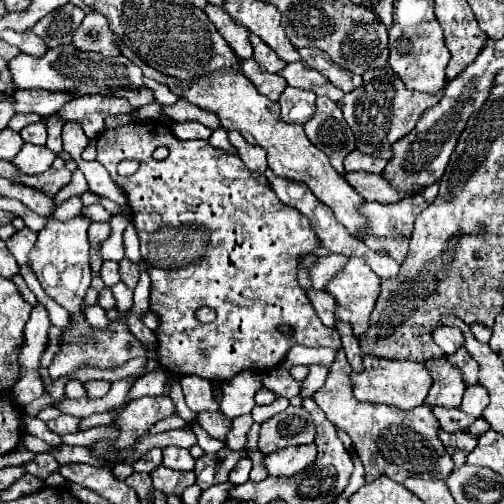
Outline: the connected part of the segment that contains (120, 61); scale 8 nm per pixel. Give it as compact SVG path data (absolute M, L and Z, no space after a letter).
M59 45L49 49L43 57L33 57L19 53L9 63L9 71L17 89L47 89L47 91L73 91L75 95L121 95L129 99L131 105L147 105L153 101L153 93L141 83L141 69L133 65L127 57L103 57L99 53L79 51L73 45Z

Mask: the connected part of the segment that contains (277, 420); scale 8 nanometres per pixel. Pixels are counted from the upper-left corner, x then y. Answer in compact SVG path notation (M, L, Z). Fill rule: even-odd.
M289 405L283 413L261 425L259 449L271 453L291 445L307 445L315 441L315 423L303 407Z

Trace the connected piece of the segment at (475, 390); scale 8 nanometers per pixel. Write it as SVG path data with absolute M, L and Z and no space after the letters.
M477 383L477 385L467 387L465 397L463 397L463 401L461 401L461 405L459 405L459 407L461 407L461 409L467 413L467 415L479 417L479 415L483 413L483 409L487 407L487 403L489 403L487 389L479 387L479 383Z

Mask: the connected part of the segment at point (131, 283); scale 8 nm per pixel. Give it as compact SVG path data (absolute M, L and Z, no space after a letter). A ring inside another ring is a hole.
M123 259L119 263L119 275L121 275L121 281L129 287L129 289L135 289L137 287L137 281L139 281L139 271L141 267L131 263L129 259Z

